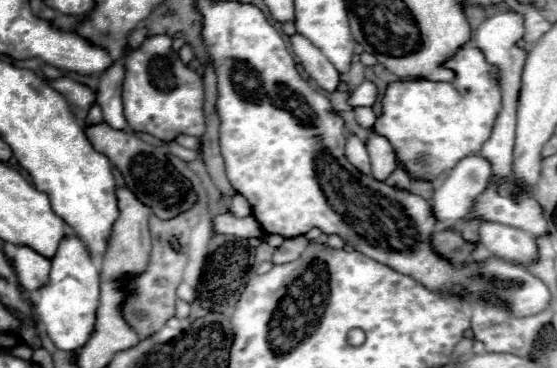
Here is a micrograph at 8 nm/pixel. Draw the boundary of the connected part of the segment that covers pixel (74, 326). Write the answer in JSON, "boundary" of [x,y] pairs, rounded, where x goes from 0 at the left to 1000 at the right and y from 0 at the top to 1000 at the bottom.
{"boundary":[[[117,636],[99,696],[92,701],[84,772],[59,793],[63,810],[70,810],[63,815],[70,870],[106,951],[138,951],[156,929],[156,913],[163,913],[171,842],[178,826],[178,766],[178,739],[145,647],[135,636]]]}

